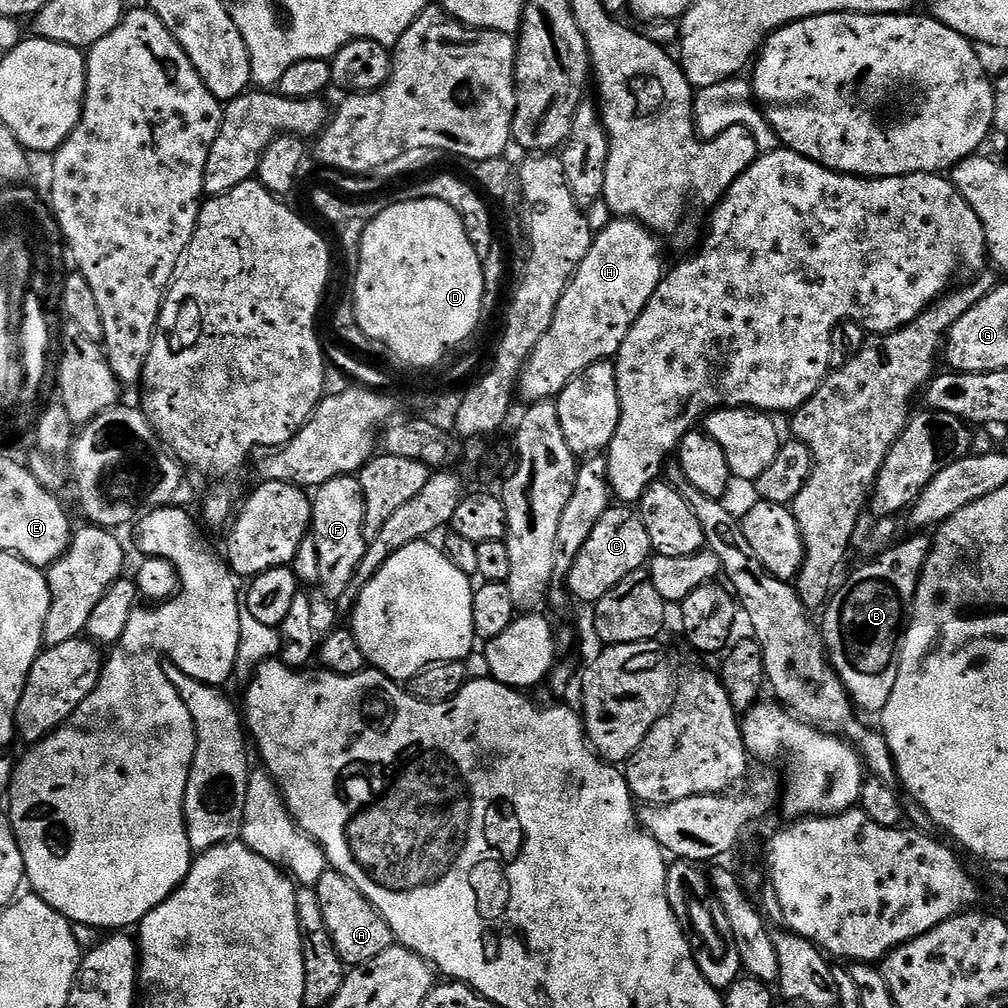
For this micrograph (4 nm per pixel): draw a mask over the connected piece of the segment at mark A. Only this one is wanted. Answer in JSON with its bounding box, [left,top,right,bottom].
[315,872,394,965]

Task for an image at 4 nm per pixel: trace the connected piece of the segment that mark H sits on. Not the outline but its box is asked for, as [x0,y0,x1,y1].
[518,218,666,401]

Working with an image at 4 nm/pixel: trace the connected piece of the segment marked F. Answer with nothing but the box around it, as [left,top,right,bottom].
[310,475,369,602]

